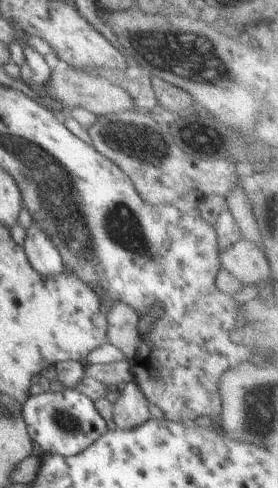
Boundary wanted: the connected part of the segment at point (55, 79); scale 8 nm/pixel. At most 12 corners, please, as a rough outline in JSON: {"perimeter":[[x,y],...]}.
{"perimeter":[[52,69],[45,89],[66,111],[98,117],[136,107],[125,89],[83,69]]}

